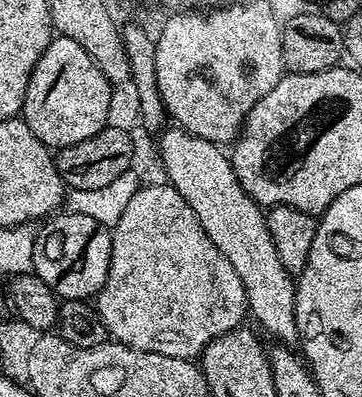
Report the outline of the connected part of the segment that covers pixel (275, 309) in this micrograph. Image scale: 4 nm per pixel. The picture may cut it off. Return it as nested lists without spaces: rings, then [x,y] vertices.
[[[181,128],[170,129],[161,131],[162,139],[158,142],[165,181],[184,196],[192,212],[196,212],[200,228],[208,232],[208,240],[212,240],[212,244],[224,252],[228,264],[236,268],[236,276],[240,276],[246,289],[249,317],[254,317],[279,343],[297,343],[300,335],[294,311],[296,282],[284,264],[280,264],[280,256],[276,256],[276,244],[272,244],[263,207],[244,192],[240,180],[236,180],[229,153],[219,143],[209,142]]]

